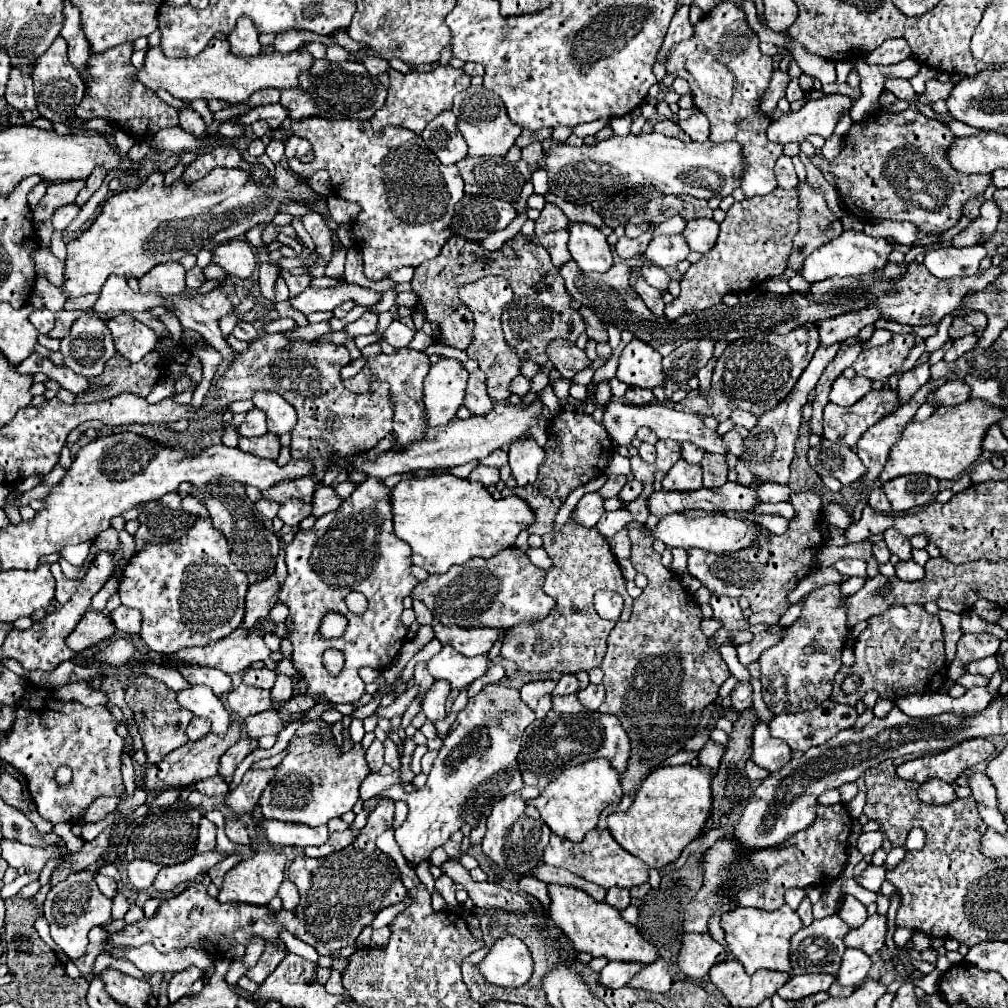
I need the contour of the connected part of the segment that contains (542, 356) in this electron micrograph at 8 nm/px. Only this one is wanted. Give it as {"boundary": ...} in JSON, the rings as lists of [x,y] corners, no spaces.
{"boundary":[[[517,233],[513,239],[505,241],[501,249],[487,251],[479,241],[463,241],[461,237],[449,237],[441,253],[425,261],[415,269],[411,287],[419,295],[425,307],[427,321],[433,327],[433,341],[465,351],[473,341],[473,317],[465,303],[459,299],[459,287],[489,275],[503,275],[515,291],[513,303],[505,309],[503,331],[507,345],[521,357],[521,361],[535,361],[539,365],[549,363],[547,345],[555,339],[565,339],[575,345],[577,337],[585,331],[583,317],[571,309],[565,281],[559,269],[551,265],[551,255],[535,241]]]}

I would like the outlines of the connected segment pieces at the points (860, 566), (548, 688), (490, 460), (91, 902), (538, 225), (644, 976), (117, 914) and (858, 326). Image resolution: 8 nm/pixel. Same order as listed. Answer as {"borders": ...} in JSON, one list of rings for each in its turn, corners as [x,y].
{"borders":[[[[841,559],[833,565],[843,577],[867,577],[867,563],[859,559]]],[[[535,681],[535,683],[527,683],[523,685],[519,691],[521,691],[521,699],[531,707],[531,709],[537,709],[537,701],[545,695],[551,695],[553,689],[555,689],[555,681]]],[[[497,449],[497,451],[493,451],[487,459],[483,459],[481,461],[481,465],[489,465],[489,467],[497,467],[497,469],[501,469],[505,463],[509,461],[509,457],[507,457],[507,451],[503,451],[503,449]]],[[[81,871],[71,873],[65,881],[57,883],[45,901],[45,917],[51,927],[51,937],[57,943],[59,949],[63,949],[69,959],[77,959],[87,949],[87,933],[95,925],[107,925],[111,921],[111,899],[105,897],[97,883],[95,883],[97,871]]],[[[547,203],[545,209],[541,211],[541,217],[535,221],[535,235],[543,235],[549,231],[559,231],[559,229],[567,229],[569,219],[567,215],[553,203]]],[[[657,959],[655,963],[645,965],[629,981],[629,987],[633,987],[633,989],[647,989],[647,991],[653,991],[653,993],[667,991],[671,987],[671,975],[669,975],[667,963],[663,959]]],[[[117,889],[115,897],[113,897],[113,919],[123,919],[127,909],[129,909],[129,903],[127,903],[125,895],[121,893],[121,889]]],[[[867,307],[855,313],[845,313],[839,317],[831,317],[825,319],[821,323],[817,323],[819,329],[819,345],[827,347],[827,345],[835,345],[835,343],[843,343],[849,337],[855,337],[863,327],[873,325],[879,319],[879,309],[877,307]]]]}

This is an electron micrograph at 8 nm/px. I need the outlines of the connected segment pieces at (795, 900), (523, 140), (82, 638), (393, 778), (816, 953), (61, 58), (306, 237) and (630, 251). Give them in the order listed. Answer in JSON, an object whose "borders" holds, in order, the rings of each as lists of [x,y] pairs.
{"borders":[[[[789,889],[789,891],[786,891],[785,893],[785,902],[790,907],[793,907],[793,909],[797,909],[799,907],[799,903],[803,901],[803,897],[806,896],[806,892],[804,889]]],[[[523,129],[523,133],[521,133],[519,139],[515,141],[515,145],[523,149],[523,147],[535,143],[535,141],[545,141],[545,139],[551,137],[551,131],[553,131],[553,129],[547,129],[547,137],[545,137],[545,129],[539,129],[539,131],[527,131],[527,129]]],[[[87,611],[83,615],[83,619],[77,623],[77,627],[73,629],[73,633],[65,639],[67,647],[75,653],[111,637],[115,633],[115,625],[113,621],[99,611]]],[[[393,771],[391,775],[386,776],[382,776],[379,773],[370,773],[359,788],[359,796],[363,801],[366,801],[379,795],[391,785],[401,785],[407,793],[413,793],[415,791],[415,785],[413,783],[403,783],[401,771]]],[[[837,915],[817,919],[809,927],[799,929],[791,937],[791,965],[793,965],[793,973],[795,975],[803,975],[803,973],[831,973],[831,975],[837,975],[841,957],[845,953],[843,937],[847,933],[849,933],[849,925],[843,923]]],[[[59,35],[53,45],[35,61],[35,69],[31,73],[33,85],[35,85],[35,99],[37,99],[37,109],[41,117],[47,117],[53,123],[67,123],[69,117],[75,113],[77,105],[83,99],[85,85],[79,77],[79,73],[73,69],[67,57],[67,43]]],[[[295,216],[293,218],[292,222],[293,228],[296,230],[298,236],[301,238],[301,240],[305,243],[305,245],[309,248],[309,250],[312,252],[315,250],[315,245],[310,237],[310,235],[305,230],[303,223],[302,223],[302,217],[301,216]]],[[[649,223],[649,229],[647,229],[643,235],[639,235],[637,239],[629,239],[629,237],[625,237],[625,235],[619,237],[619,241],[617,241],[617,245],[615,245],[617,255],[619,255],[621,259],[631,259],[631,257],[641,255],[641,253],[647,249],[649,241],[653,239],[653,231],[655,231],[655,223]]]]}

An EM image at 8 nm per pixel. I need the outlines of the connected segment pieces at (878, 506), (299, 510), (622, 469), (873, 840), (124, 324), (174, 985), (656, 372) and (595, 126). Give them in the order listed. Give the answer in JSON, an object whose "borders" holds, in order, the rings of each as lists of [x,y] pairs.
{"borders":[[[[875,485],[869,493],[869,507],[875,511],[891,511],[891,505],[889,505],[883,489],[879,489],[879,485]]],[[[287,499],[287,501],[279,507],[279,513],[277,513],[277,517],[279,517],[285,525],[291,525],[291,527],[299,525],[299,521],[305,519],[305,517],[309,517],[309,515],[311,515],[311,505],[303,503],[303,501],[299,501],[299,499]]],[[[613,455],[611,465],[605,469],[607,475],[629,475],[631,473],[631,457],[621,457],[621,455]]],[[[869,831],[869,833],[861,833],[859,841],[857,841],[857,849],[861,855],[871,855],[875,849],[881,847],[883,835],[879,831]]],[[[121,313],[107,321],[107,327],[113,335],[115,349],[129,361],[143,359],[157,343],[155,333],[147,329],[141,321],[135,321],[131,315]]],[[[189,967],[189,969],[181,971],[181,973],[175,973],[173,979],[169,981],[169,1001],[175,1003],[175,1001],[179,1001],[183,995],[187,995],[189,989],[191,989],[191,985],[193,985],[199,977],[203,977],[203,971],[197,969],[197,967]]],[[[633,339],[619,355],[617,379],[631,387],[653,389],[665,383],[661,371],[661,355],[647,343]]],[[[599,119],[599,121],[591,121],[591,123],[581,123],[577,127],[573,127],[573,135],[585,139],[589,135],[595,135],[597,131],[601,131],[605,125],[609,123],[609,119]]]]}

